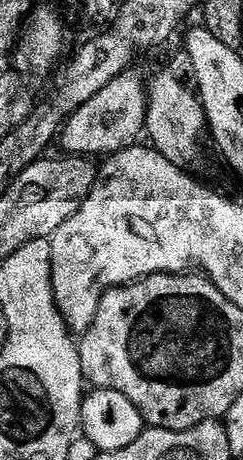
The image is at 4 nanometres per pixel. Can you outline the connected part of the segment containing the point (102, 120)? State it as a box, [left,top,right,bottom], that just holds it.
[58,70,150,158]

